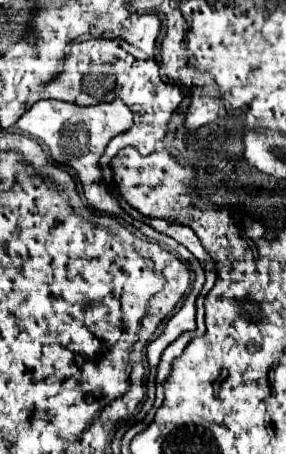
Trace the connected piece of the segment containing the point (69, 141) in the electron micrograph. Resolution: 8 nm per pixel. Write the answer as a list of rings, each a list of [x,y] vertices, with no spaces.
[[[44,99],[44,101],[38,101],[16,125],[22,133],[44,141],[44,145],[50,149],[50,157],[54,159],[56,165],[68,165],[76,171],[76,177],[82,183],[84,197],[86,197],[90,209],[100,211],[100,213],[118,215],[118,217],[124,215],[124,211],[118,207],[116,199],[110,195],[110,191],[102,183],[100,167],[98,167],[98,159],[102,157],[108,141],[114,135],[120,135],[132,127],[132,113],[120,99],[102,103],[96,107],[76,107],[72,103]]]

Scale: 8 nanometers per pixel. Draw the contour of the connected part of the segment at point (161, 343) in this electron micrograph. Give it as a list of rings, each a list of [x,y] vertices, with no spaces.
[[[198,270],[195,273],[195,278],[196,279],[192,284],[194,288],[186,297],[184,305],[182,305],[182,307],[172,315],[172,319],[166,323],[162,335],[160,335],[156,341],[152,341],[152,343],[148,345],[148,353],[146,353],[146,357],[148,357],[148,365],[150,365],[150,375],[148,375],[148,385],[150,385],[150,389],[154,387],[156,367],[158,367],[158,361],[160,361],[162,351],[164,351],[174,339],[178,339],[182,333],[186,333],[186,331],[194,331],[194,329],[196,329],[195,301],[205,282],[204,270]]]

